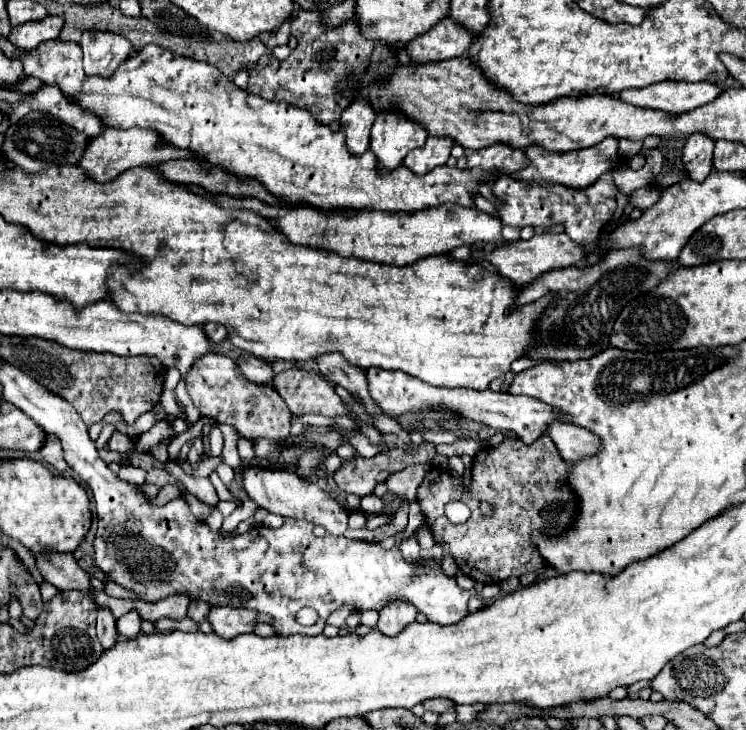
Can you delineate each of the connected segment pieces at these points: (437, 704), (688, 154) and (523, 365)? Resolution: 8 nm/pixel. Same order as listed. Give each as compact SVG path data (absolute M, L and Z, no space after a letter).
M424 700L424 708L436 714L444 714L448 708L454 708L454 706L456 704L452 704L452 700Z
M692 134L682 150L682 164L686 174L696 180L704 182L706 176L712 170L712 150L714 150L714 140L704 136L704 134Z
M522 357L512 363L511 372L518 374L528 368L534 367L536 364L539 364L545 361L547 360L544 360L544 359L533 360L527 357Z

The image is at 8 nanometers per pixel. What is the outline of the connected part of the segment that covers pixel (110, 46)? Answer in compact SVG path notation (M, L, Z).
M86 30L80 40L84 52L84 72L86 76L102 76L108 78L116 72L124 60L128 60L134 52L132 44L116 34Z

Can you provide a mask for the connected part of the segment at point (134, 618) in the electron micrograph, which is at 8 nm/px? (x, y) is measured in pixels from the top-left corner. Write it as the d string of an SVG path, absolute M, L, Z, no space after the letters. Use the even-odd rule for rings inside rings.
M130 610L116 620L118 634L124 638L136 638L140 634L140 626L142 626L142 618L136 610Z

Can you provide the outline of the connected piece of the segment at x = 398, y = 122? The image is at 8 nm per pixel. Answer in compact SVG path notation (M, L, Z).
M384 112L376 118L370 134L370 150L378 158L380 172L402 166L404 156L426 142L426 130L396 112Z

